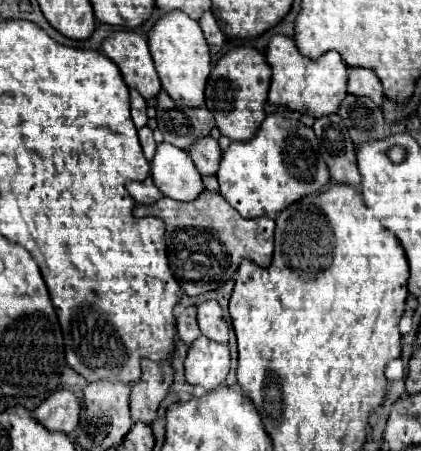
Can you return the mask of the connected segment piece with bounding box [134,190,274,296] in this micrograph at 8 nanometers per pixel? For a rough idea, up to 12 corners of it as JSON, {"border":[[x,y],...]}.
{"border":[[218,192],[160,198],[170,268],[188,296],[270,266],[274,220]]}

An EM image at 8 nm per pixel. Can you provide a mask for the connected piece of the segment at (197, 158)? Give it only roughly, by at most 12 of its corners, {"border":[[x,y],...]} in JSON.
{"border":[[202,138],[188,150],[202,176],[216,176],[222,150],[216,140]]}

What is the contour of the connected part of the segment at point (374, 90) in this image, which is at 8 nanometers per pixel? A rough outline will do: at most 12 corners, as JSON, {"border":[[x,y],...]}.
{"border":[[348,70],[348,92],[382,108],[382,82],[372,70]]}

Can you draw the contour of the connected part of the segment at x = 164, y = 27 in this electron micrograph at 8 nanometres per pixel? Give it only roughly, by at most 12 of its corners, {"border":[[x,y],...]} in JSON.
{"border":[[164,14],[148,46],[164,92],[202,106],[212,58],[198,22]]}

